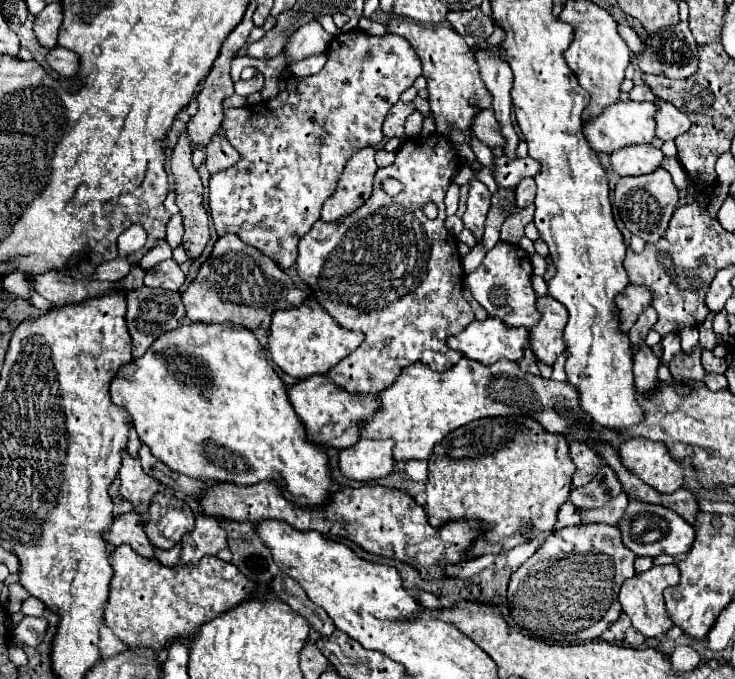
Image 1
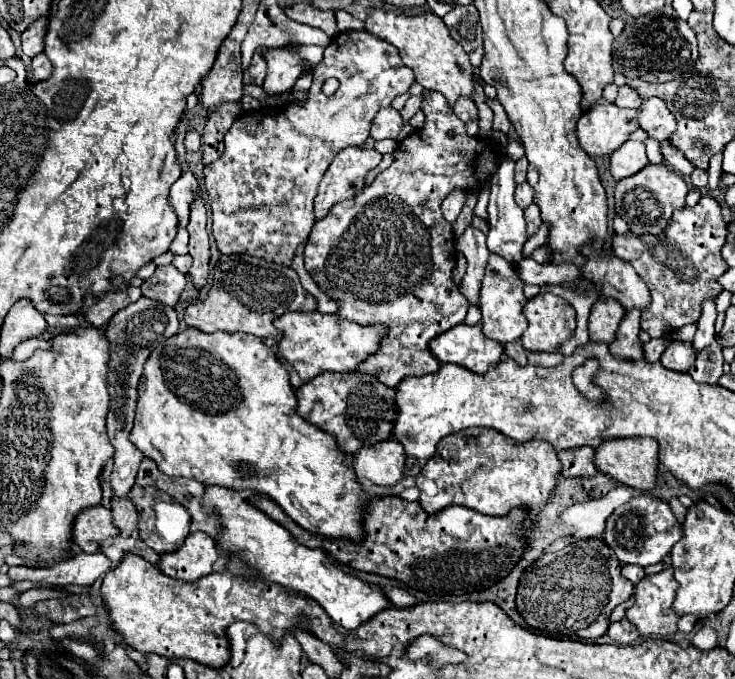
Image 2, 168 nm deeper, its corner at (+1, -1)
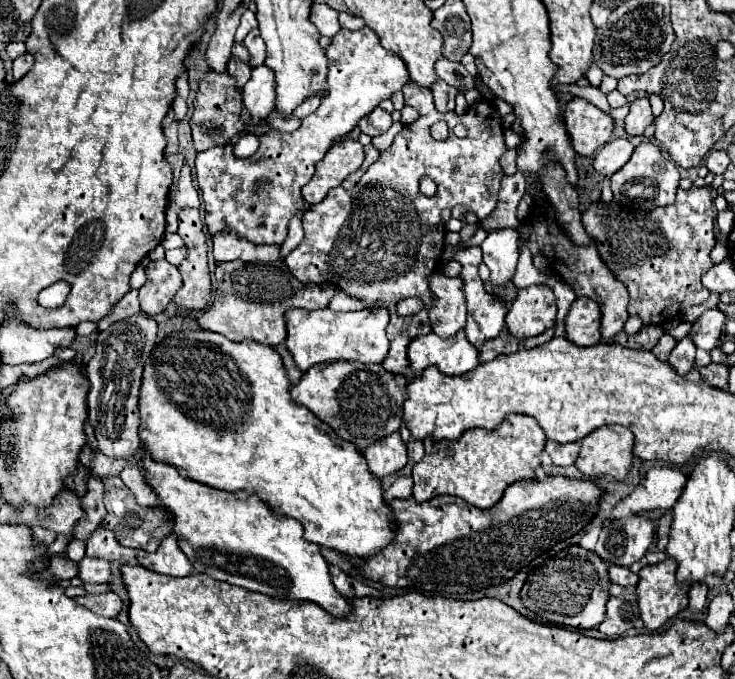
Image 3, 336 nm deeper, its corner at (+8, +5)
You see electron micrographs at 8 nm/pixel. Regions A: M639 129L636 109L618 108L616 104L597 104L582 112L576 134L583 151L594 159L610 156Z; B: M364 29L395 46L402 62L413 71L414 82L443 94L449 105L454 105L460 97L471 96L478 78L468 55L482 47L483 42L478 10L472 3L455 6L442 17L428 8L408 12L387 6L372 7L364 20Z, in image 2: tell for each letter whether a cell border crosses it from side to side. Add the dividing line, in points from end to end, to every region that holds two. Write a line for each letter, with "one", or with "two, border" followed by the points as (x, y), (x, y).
A: one
B: two, border (442, 17), (448, 33), (468, 54)

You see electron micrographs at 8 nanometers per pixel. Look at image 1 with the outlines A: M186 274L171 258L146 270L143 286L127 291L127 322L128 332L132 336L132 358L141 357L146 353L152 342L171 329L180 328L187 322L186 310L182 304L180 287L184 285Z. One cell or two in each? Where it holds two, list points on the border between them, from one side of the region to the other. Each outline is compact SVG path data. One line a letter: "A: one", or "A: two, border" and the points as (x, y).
A: two, border (143, 285), (167, 288), (172, 291), (179, 290)

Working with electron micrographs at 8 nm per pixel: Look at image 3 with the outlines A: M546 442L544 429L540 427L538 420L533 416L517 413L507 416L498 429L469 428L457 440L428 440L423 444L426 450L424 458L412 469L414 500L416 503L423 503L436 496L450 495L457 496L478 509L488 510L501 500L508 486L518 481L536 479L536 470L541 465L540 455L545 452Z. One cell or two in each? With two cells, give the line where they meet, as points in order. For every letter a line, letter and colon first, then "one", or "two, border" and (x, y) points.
A: one

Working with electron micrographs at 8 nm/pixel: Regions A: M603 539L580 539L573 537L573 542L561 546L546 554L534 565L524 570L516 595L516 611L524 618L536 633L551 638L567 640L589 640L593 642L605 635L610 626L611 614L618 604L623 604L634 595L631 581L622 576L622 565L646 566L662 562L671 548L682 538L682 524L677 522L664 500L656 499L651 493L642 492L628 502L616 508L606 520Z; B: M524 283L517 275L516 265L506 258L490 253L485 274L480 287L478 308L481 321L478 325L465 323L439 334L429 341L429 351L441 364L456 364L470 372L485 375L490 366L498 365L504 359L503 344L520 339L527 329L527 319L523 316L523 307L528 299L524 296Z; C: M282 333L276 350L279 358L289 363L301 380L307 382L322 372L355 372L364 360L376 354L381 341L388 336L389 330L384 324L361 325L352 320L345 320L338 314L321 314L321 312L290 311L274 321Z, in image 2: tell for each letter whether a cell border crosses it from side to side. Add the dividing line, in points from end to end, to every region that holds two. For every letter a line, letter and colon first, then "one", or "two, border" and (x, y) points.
A: two, border (603, 541), (612, 552), (622, 564)
B: two, border (479, 323), (481, 331), (486, 337), (498, 341), (502, 345)
C: one

